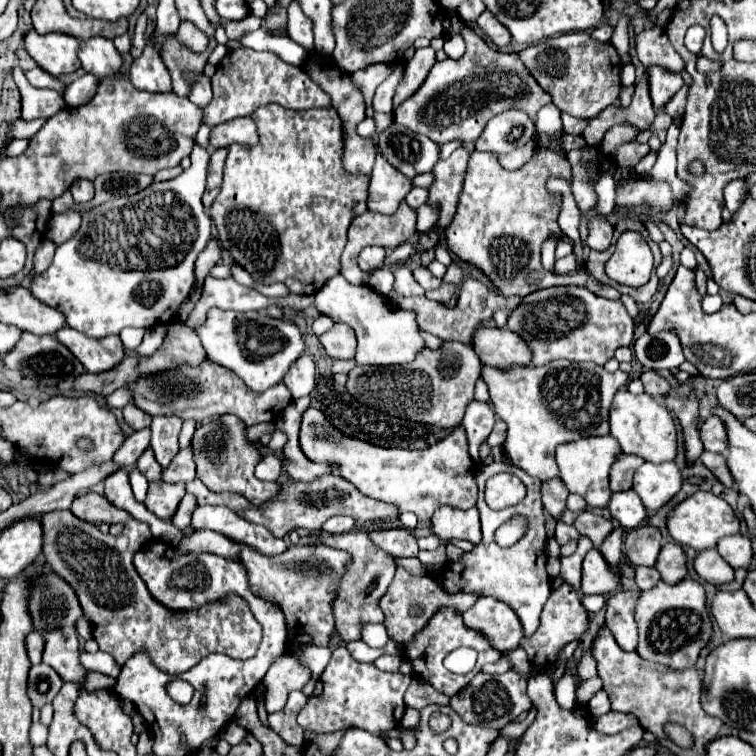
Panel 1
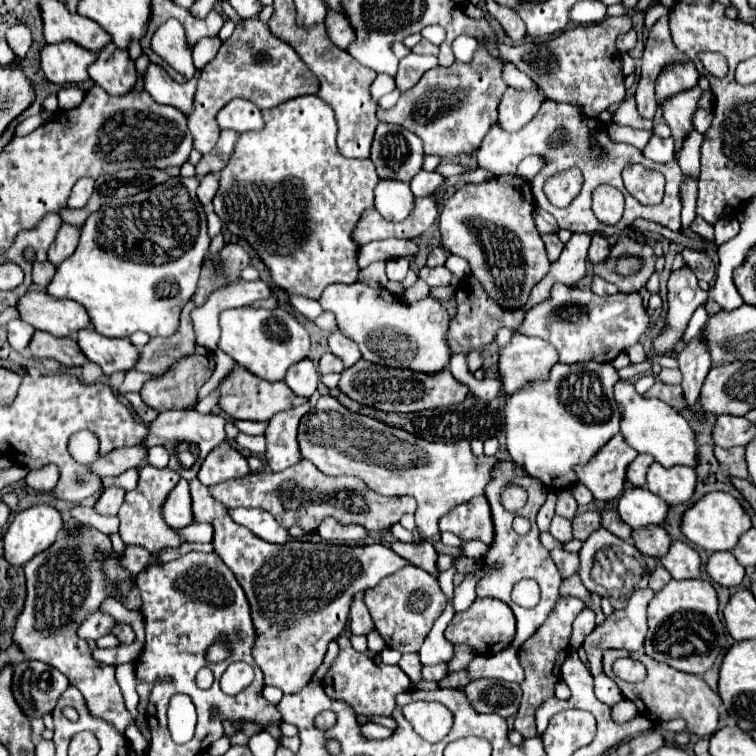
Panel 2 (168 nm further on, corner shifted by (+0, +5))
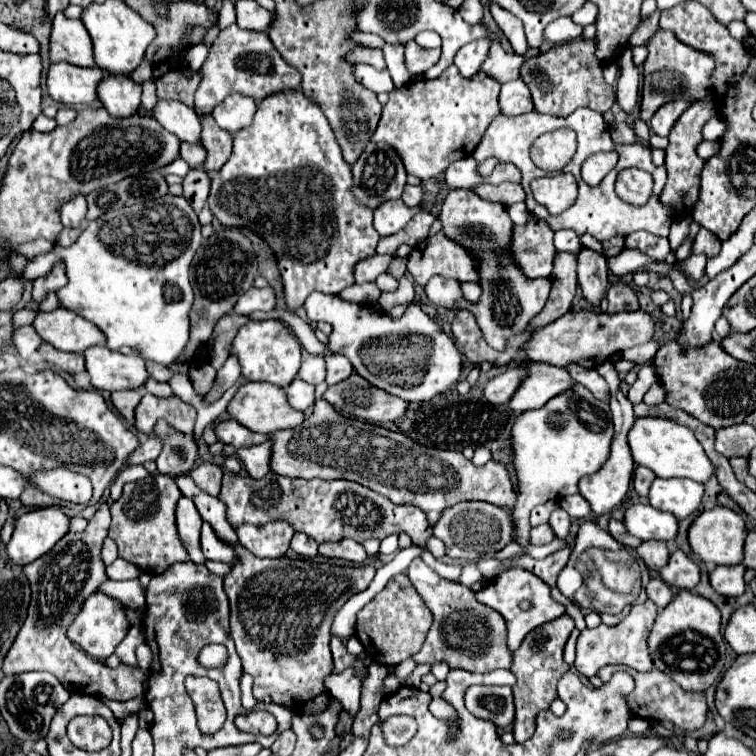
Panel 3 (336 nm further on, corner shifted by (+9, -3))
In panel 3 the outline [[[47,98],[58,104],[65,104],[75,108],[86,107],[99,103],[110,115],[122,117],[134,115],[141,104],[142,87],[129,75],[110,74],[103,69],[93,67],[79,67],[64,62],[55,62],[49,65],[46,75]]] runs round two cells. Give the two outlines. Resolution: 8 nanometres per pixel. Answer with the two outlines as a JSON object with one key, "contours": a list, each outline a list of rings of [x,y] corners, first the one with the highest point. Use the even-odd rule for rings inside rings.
{"contours":[[[[52,62],[46,75],[47,98],[75,108],[95,105],[96,88],[103,77],[103,69],[96,66]]],[[[104,72],[96,88],[97,103],[105,107],[110,115],[122,118],[138,112],[141,94],[141,85],[125,74]]]]}

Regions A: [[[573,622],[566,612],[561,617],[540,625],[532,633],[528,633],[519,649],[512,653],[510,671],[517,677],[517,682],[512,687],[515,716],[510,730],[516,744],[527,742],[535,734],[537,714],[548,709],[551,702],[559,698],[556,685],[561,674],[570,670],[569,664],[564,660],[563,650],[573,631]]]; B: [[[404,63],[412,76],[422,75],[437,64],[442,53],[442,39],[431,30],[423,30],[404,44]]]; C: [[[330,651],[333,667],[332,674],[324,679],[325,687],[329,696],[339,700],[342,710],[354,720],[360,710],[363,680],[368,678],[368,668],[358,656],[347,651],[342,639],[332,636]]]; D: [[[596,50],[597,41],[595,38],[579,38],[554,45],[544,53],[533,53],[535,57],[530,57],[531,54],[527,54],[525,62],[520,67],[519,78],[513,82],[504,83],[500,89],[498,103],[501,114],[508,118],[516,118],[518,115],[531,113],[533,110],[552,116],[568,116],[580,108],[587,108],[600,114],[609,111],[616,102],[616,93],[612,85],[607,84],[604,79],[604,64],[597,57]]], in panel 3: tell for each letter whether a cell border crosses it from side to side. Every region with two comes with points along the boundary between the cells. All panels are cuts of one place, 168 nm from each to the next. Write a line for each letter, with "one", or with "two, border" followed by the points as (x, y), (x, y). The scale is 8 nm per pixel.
A: one
B: two, border (413, 40), (423, 48), (441, 48)
C: two, border (332, 673), (350, 668), (363, 679)
D: two, border (519, 76), (528, 88), (535, 109)

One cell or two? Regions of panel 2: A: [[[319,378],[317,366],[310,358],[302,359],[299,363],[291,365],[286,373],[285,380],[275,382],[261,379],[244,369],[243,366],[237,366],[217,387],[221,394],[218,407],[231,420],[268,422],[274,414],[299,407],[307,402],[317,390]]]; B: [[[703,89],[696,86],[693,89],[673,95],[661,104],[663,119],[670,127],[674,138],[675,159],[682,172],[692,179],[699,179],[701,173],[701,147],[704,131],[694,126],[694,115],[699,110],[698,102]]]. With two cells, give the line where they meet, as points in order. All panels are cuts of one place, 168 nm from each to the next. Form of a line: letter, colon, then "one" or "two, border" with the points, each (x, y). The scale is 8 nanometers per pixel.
A: two, border (285, 380), (285, 383), (296, 394), (303, 396), (307, 400)
B: two, border (695, 129), (683, 139), (681, 149), (676, 153)

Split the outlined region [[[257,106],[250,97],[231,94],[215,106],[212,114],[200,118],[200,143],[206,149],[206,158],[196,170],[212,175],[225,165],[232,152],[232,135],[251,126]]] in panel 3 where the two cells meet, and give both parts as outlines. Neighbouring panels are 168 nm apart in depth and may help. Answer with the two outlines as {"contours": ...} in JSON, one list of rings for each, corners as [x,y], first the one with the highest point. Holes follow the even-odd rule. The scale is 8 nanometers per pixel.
{"contours":[[[[231,94],[215,106],[212,118],[221,129],[234,135],[237,131],[251,126],[257,106],[250,97]]],[[[212,114],[200,118],[200,122],[202,125],[200,143],[206,149],[206,158],[196,170],[203,170],[212,175],[219,171],[231,156],[233,137],[231,133],[217,125]]]]}

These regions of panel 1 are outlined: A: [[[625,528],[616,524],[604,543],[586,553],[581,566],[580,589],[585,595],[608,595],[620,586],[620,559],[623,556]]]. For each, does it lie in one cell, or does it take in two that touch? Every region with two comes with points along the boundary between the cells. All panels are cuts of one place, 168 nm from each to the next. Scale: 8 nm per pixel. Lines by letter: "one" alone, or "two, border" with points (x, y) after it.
A: two, border (599, 549), (598, 551), (603, 559), (614, 569), (618, 568)

